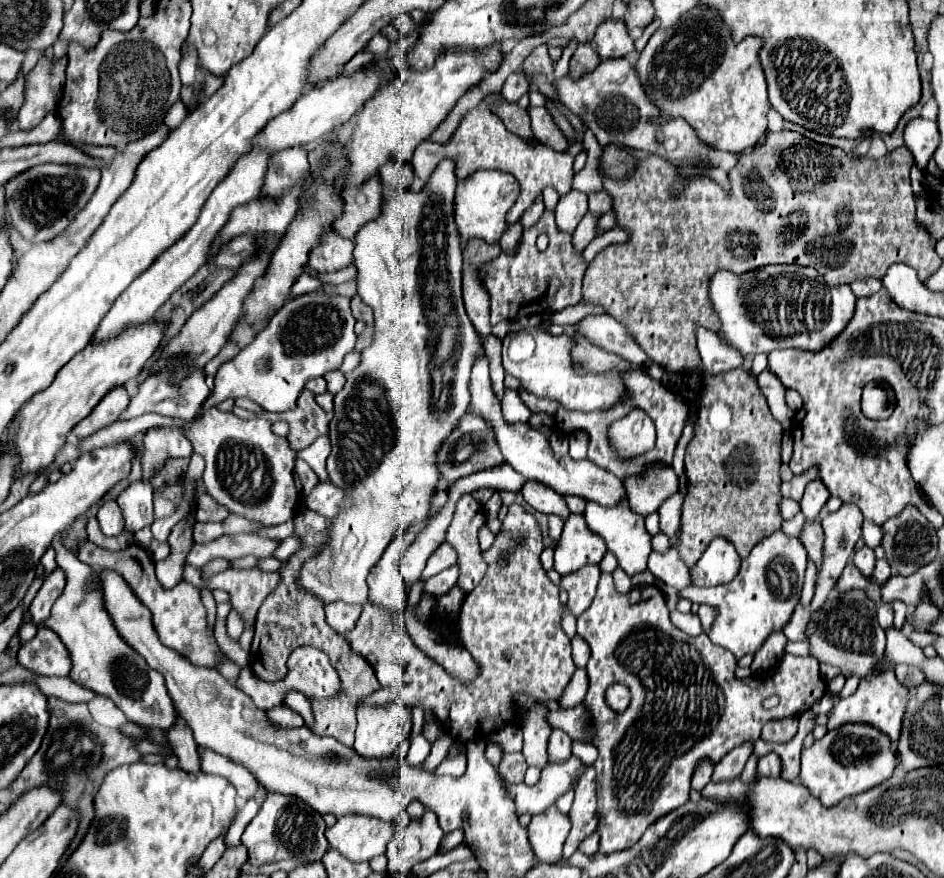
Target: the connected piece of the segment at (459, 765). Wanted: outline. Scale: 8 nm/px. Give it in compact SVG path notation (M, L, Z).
M459 750L457 756L453 758L445 758L439 766L437 766L437 774L451 774L451 776L461 776L465 772L465 766L467 766L467 758L465 758L465 752Z

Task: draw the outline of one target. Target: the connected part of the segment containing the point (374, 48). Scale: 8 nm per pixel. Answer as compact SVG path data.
M377 34L375 38L371 38L369 40L369 44L367 44L367 52L371 52L371 54L375 54L375 56L381 56L381 54L385 54L385 50L389 48L389 40L385 38L385 36L381 36L381 34Z

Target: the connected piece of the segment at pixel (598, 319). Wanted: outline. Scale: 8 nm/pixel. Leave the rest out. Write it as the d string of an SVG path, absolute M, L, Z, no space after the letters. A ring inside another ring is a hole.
M609 314L603 316L587 316L583 318L577 328L595 344L601 346L607 352L619 354L625 360L629 360L635 366L647 368L647 373L655 380L661 381L664 369L655 364L635 342L635 338L627 332L627 328L623 328L623 324L619 324L615 318L611 318Z

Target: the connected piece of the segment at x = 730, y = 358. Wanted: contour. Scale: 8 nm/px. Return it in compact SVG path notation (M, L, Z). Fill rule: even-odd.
M697 326L697 346L705 372L711 376L739 368L743 364L743 356L735 352L735 348L727 348L727 344L723 344L723 340L717 334L705 330L703 326Z

